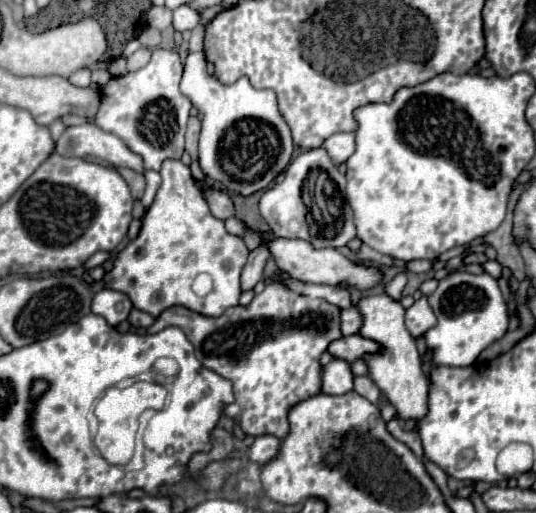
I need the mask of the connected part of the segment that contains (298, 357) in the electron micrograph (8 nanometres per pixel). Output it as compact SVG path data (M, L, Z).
M269 283L263 293L255 295L251 305L247 307L231 307L221 317L205 317L195 311L189 311L181 305L165 309L155 323L147 329L149 333L159 333L165 327L181 327L189 341L195 347L197 359L217 375L229 379L233 383L235 403L223 407L223 413L231 417L245 433L249 435L263 435L271 433L275 437L285 437L289 431L287 411L291 405L313 397L321 389L321 363L319 357L327 351L329 343L341 337L339 331L339 307L329 305L323 299L311 299L287 289L281 283Z

